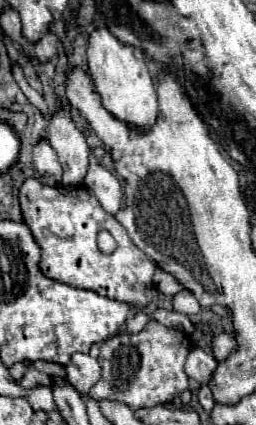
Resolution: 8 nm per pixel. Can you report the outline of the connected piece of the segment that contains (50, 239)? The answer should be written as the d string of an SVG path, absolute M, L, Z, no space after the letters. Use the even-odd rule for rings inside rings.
M27 179L19 189L19 201L23 219L43 251L41 271L47 277L71 287L91 289L103 297L111 297L139 309L153 301L155 261L133 245L125 227L113 215L103 211L89 187L83 185L77 191L69 191L65 187L43 185L39 179ZM101 229L111 231L117 241L117 249L111 255L103 255L97 247L97 233Z

